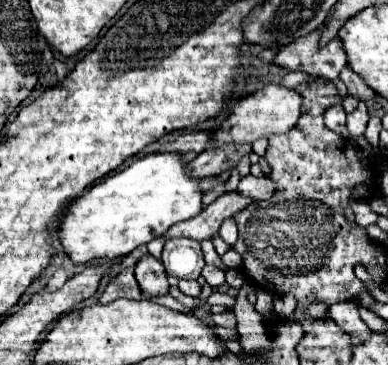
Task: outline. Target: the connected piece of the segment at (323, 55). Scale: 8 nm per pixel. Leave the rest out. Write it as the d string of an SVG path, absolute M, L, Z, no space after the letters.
M316 28L310 34L294 40L292 44L284 46L276 54L274 62L284 68L290 68L290 70L302 70L302 72L310 72L314 76L330 78L337 86L340 97L344 99L348 96L347 88L339 79L340 70L348 64L344 44L336 36L322 48L320 36L322 36L322 28Z

